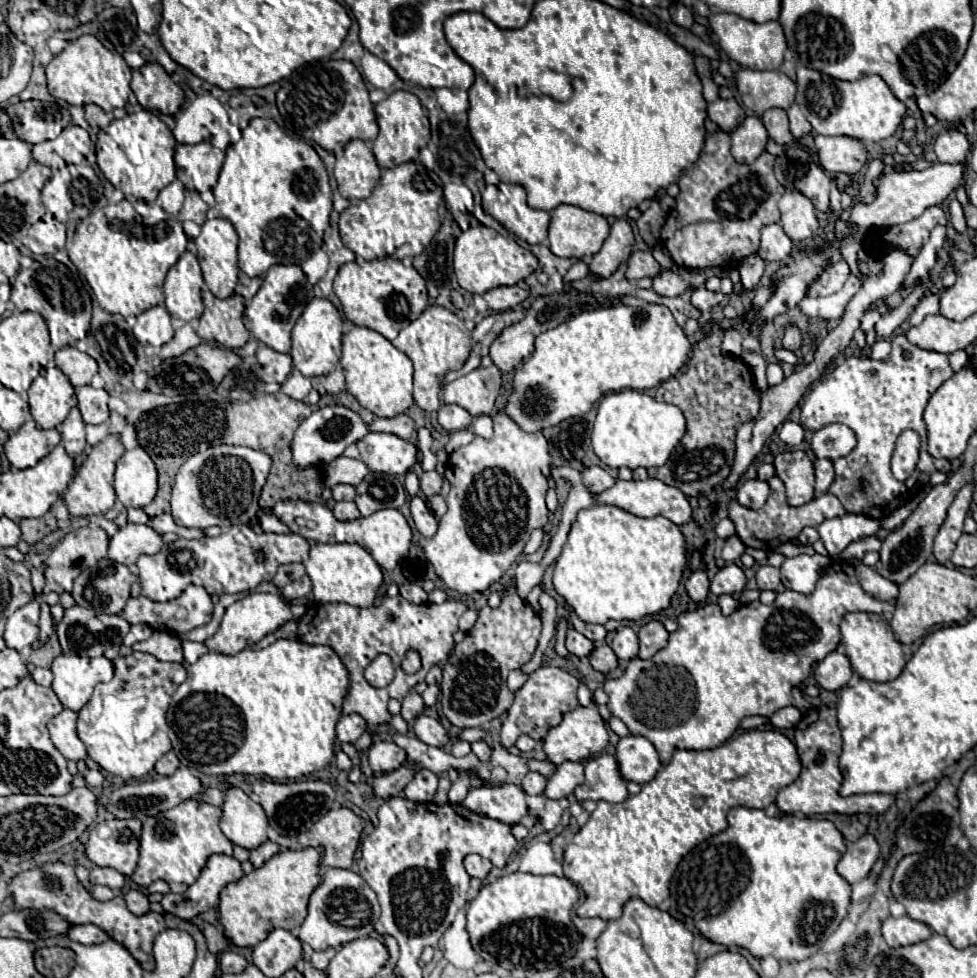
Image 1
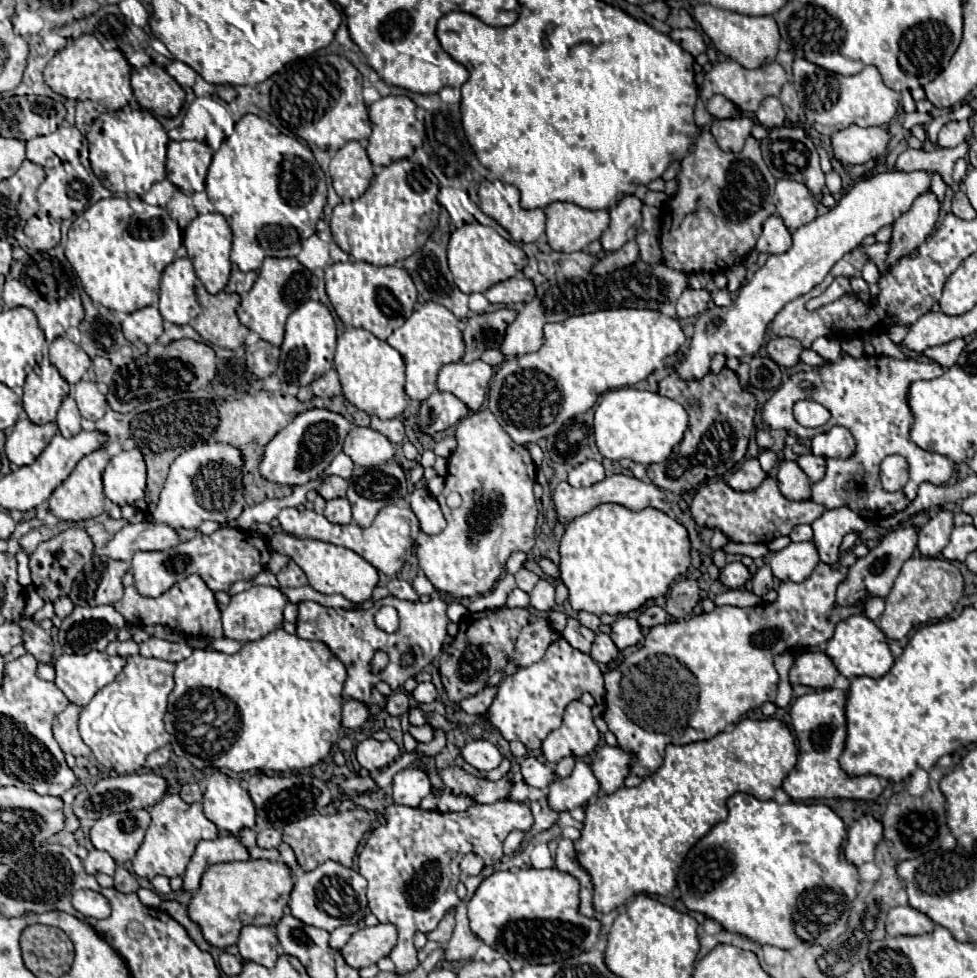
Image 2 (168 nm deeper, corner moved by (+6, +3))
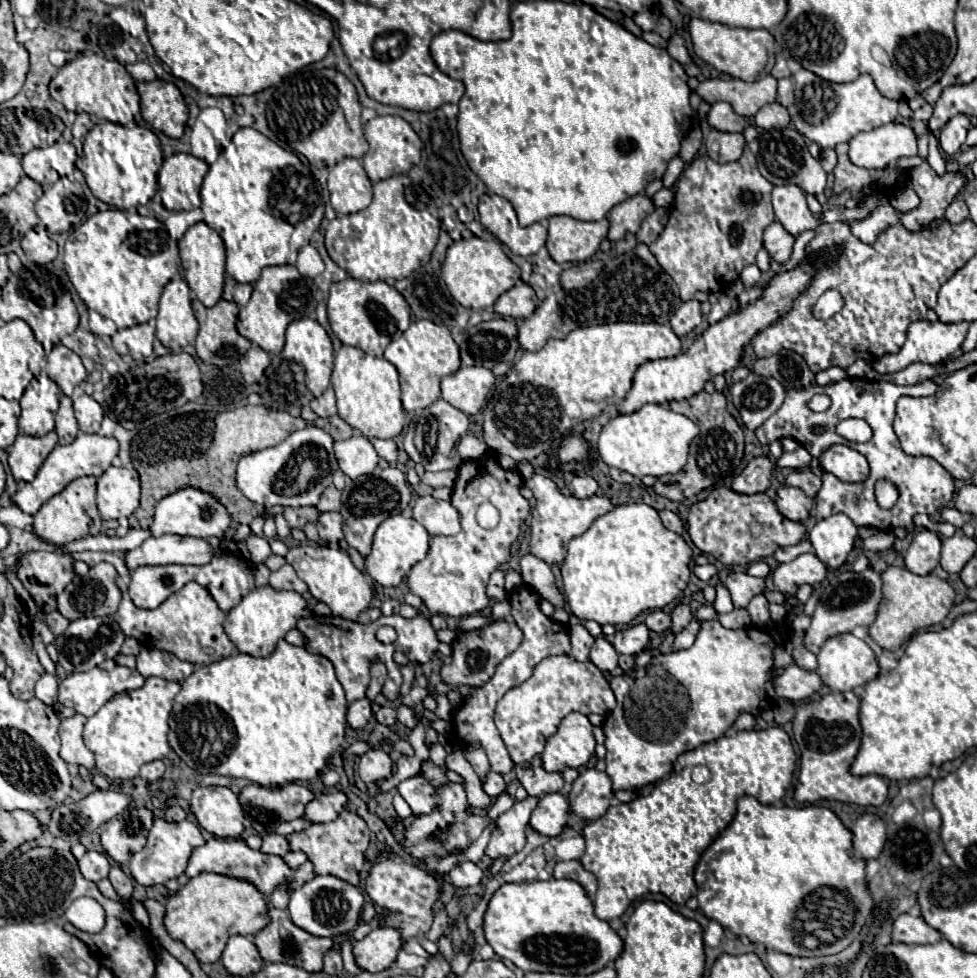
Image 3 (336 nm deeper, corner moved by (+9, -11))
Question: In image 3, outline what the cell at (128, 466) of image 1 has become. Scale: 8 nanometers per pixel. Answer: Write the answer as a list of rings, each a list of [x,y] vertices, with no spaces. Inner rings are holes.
[[[107,468],[97,480],[97,508],[103,520],[131,516],[139,508],[139,474],[129,468]]]

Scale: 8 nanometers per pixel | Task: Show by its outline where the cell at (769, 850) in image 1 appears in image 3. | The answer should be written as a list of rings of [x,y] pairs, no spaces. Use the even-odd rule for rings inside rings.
[[[741,796],[737,802],[737,814],[727,830],[721,832],[721,836],[703,852],[697,868],[695,868],[695,882],[697,882],[697,900],[699,910],[709,918],[721,922],[727,930],[731,930],[737,936],[747,936],[751,942],[765,944],[767,950],[785,952],[789,956],[829,956],[845,950],[861,932],[865,926],[865,920],[871,912],[873,898],[867,888],[865,880],[865,860],[859,860],[853,854],[853,834],[843,826],[843,822],[837,818],[835,812],[831,812],[825,806],[773,806],[773,804],[761,804],[753,796]]]

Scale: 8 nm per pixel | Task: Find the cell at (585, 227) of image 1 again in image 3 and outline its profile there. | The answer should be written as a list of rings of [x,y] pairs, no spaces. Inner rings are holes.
[[[571,216],[549,218],[547,250],[555,262],[585,262],[607,236],[607,218],[597,222],[583,222]]]

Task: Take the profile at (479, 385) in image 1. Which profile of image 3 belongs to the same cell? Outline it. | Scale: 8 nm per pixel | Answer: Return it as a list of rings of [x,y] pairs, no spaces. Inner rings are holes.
[[[461,366],[453,376],[441,380],[441,394],[451,406],[465,414],[477,414],[487,400],[487,394],[495,382],[489,368]]]

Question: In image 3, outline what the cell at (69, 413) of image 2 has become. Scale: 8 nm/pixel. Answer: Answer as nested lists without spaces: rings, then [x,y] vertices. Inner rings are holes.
[[[61,396],[61,406],[55,418],[55,432],[59,434],[59,444],[71,444],[79,432],[69,396]]]

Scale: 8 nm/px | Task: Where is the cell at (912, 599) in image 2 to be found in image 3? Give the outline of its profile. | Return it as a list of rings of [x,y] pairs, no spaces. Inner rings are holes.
[[[889,566],[881,572],[881,582],[883,598],[877,608],[875,622],[869,626],[869,636],[885,650],[899,650],[903,642],[909,640],[909,636],[917,630],[943,622],[955,600],[955,590],[945,580],[933,574],[917,576],[905,568]]]

